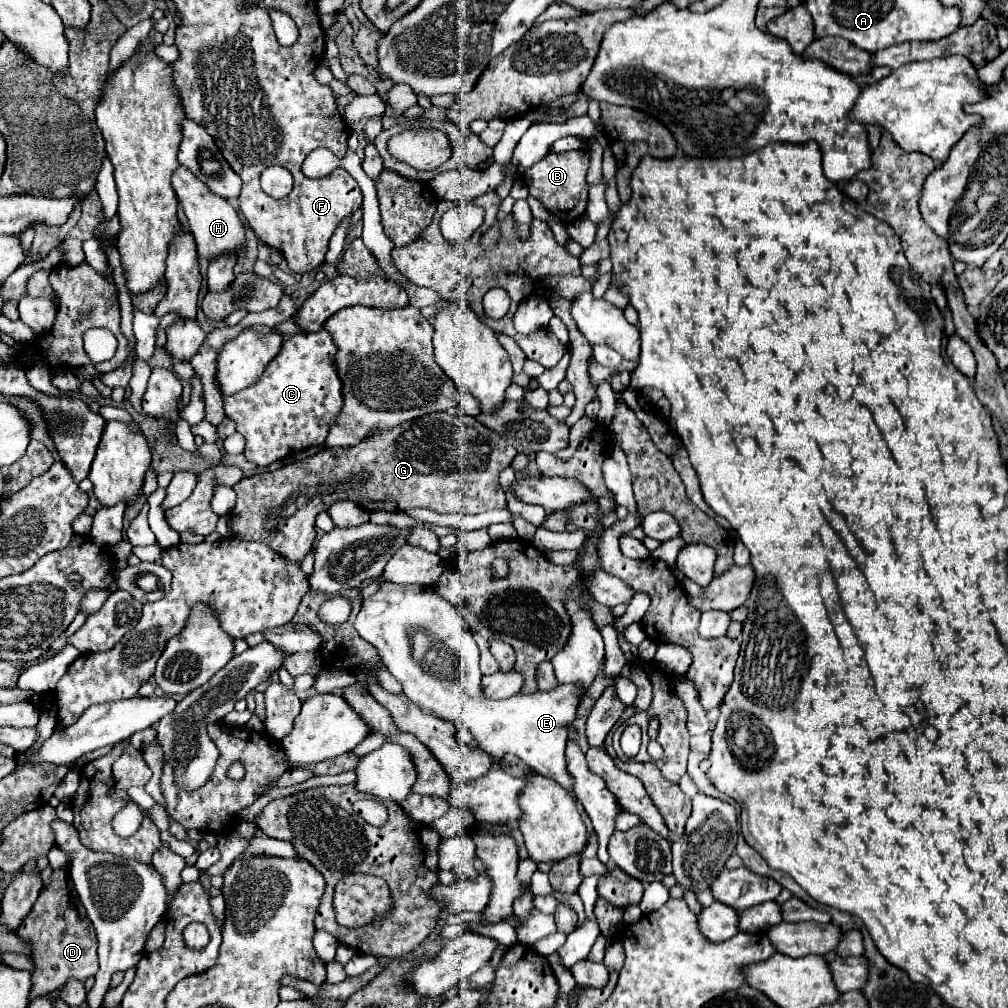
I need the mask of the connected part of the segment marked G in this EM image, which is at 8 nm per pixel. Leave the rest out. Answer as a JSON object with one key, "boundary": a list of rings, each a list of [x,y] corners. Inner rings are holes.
{"boundary":[[[447,412],[425,414],[421,418],[403,422],[401,426],[383,430],[377,436],[365,438],[357,446],[327,448],[281,470],[259,472],[251,478],[243,478],[233,486],[237,504],[233,514],[229,514],[231,534],[245,541],[261,540],[289,562],[303,562],[313,548],[315,516],[341,500],[355,502],[369,512],[395,512],[419,506],[441,514],[479,514],[493,508],[505,508],[499,474],[513,462],[515,454],[517,450],[509,446],[503,436],[491,432],[471,416],[453,416]]]}

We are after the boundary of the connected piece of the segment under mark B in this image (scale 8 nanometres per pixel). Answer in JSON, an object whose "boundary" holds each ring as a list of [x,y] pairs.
{"boundary":[[[579,148],[579,150],[571,150],[571,152],[550,152],[535,166],[531,166],[531,170],[527,170],[527,174],[523,174],[523,182],[529,188],[529,194],[533,198],[541,200],[541,204],[551,214],[555,214],[563,222],[571,222],[571,220],[583,216],[586,211],[588,184],[585,182],[585,176],[589,170],[589,160],[591,160],[589,148]]]}

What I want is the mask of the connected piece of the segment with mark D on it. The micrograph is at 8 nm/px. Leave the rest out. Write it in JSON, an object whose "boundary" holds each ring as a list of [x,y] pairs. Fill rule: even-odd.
{"boundary":[[[67,868],[53,870],[49,886],[39,894],[31,912],[25,916],[17,930],[19,934],[23,934],[23,938],[31,938],[31,942],[35,942],[35,972],[31,978],[31,1000],[39,994],[61,990],[67,984],[67,980],[85,982],[89,976],[97,974],[99,964],[95,932],[91,920],[83,910],[83,904],[77,900]]]}

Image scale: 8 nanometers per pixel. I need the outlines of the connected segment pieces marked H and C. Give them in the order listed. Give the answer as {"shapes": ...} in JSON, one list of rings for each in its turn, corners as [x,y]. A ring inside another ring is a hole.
{"shapes":[[[[179,166],[173,174],[173,190],[177,194],[177,200],[179,204],[183,206],[183,212],[187,216],[187,222],[189,222],[189,228],[191,228],[191,234],[195,238],[195,244],[197,244],[197,252],[201,258],[207,258],[211,260],[213,256],[221,254],[221,252],[241,252],[243,248],[243,222],[239,220],[235,208],[231,208],[231,204],[213,194],[195,174],[191,174],[189,168],[185,166]]],[[[327,330],[307,334],[299,332],[283,344],[283,350],[277,354],[271,366],[267,366],[263,378],[259,378],[255,386],[223,398],[225,414],[237,422],[237,432],[247,440],[245,456],[249,462],[257,466],[269,466],[275,460],[283,460],[287,456],[293,456],[295,452],[307,450],[311,446],[321,446],[325,442],[331,426],[335,424],[335,418],[343,408],[343,382],[335,364],[337,352],[339,348]]]]}

